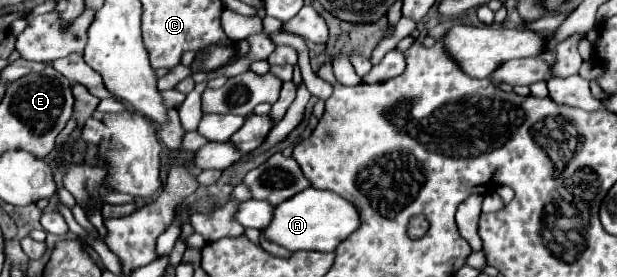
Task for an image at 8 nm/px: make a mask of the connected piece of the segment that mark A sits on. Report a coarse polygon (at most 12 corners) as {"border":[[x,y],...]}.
{"border":[[333,191],[273,207],[263,237],[289,251],[333,251],[359,227]]}

